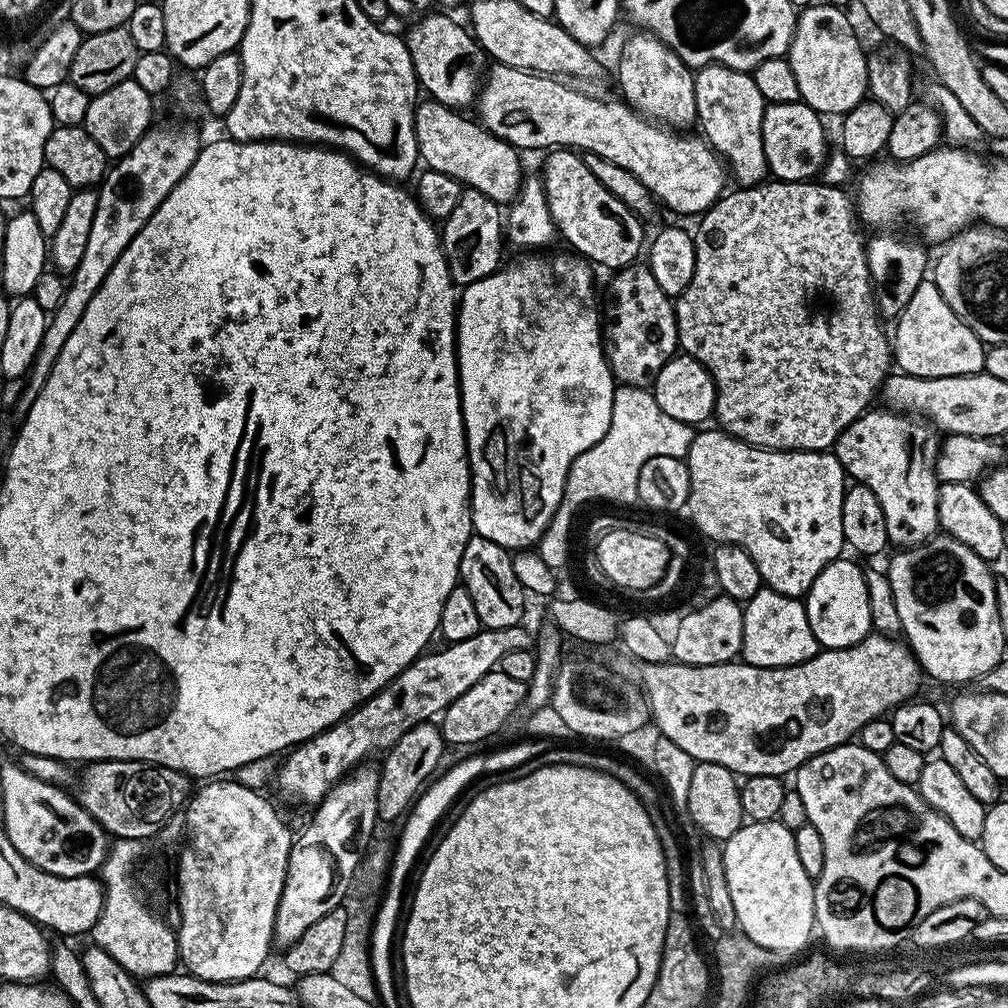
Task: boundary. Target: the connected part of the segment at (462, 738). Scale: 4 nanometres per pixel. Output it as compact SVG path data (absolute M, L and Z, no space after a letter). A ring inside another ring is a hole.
M499 670L486 674L462 698L453 702L439 717L438 727L444 736L445 745L466 743L469 746L488 740L524 703L525 681L510 678L510 674Z

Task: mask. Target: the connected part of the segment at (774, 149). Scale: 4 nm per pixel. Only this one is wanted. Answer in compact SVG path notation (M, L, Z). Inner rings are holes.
M803 102L794 104L768 104L762 118L762 146L766 150L766 162L769 173L778 180L812 180L823 169L825 159L830 151L826 124L821 113Z

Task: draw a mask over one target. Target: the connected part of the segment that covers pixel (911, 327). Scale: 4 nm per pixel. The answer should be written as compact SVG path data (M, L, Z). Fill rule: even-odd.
M931 278L924 279L918 290L914 290L910 302L906 302L906 310L896 317L894 327L896 336L894 332L890 340L894 364L905 376L921 376L929 380L984 371L984 341L976 337L974 330L970 330L954 310L950 310Z

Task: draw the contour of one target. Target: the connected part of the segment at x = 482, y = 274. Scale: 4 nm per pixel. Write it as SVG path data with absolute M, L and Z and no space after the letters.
M465 188L462 198L458 198L458 206L442 222L442 243L453 284L463 286L486 278L501 267L500 251L506 248L501 205L478 190Z

